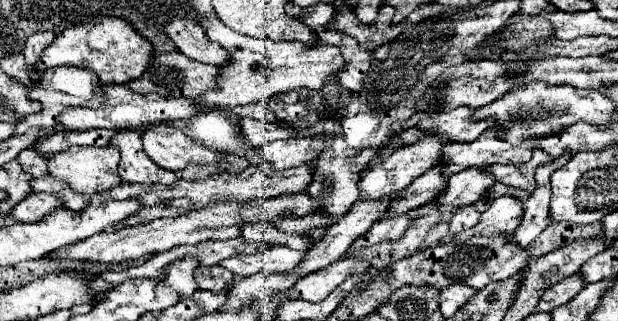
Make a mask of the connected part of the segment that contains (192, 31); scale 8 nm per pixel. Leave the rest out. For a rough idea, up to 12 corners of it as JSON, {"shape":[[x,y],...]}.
{"shape":[[173,19],[165,33],[189,59],[225,67],[225,47],[197,23]]}

